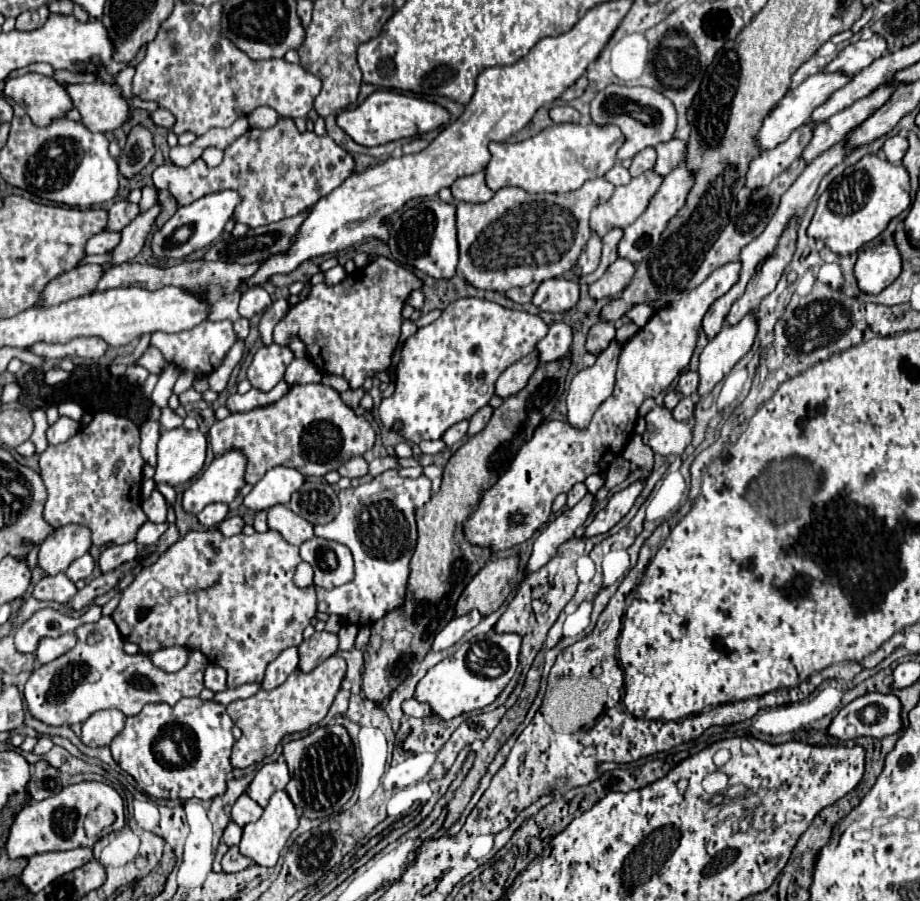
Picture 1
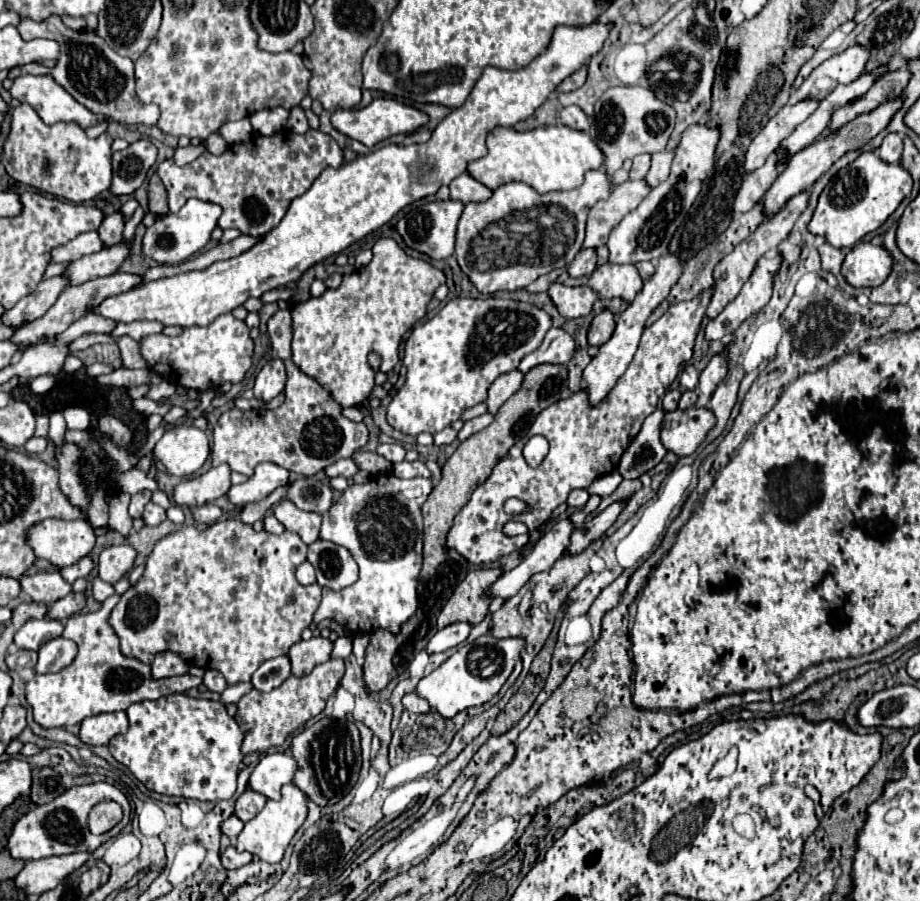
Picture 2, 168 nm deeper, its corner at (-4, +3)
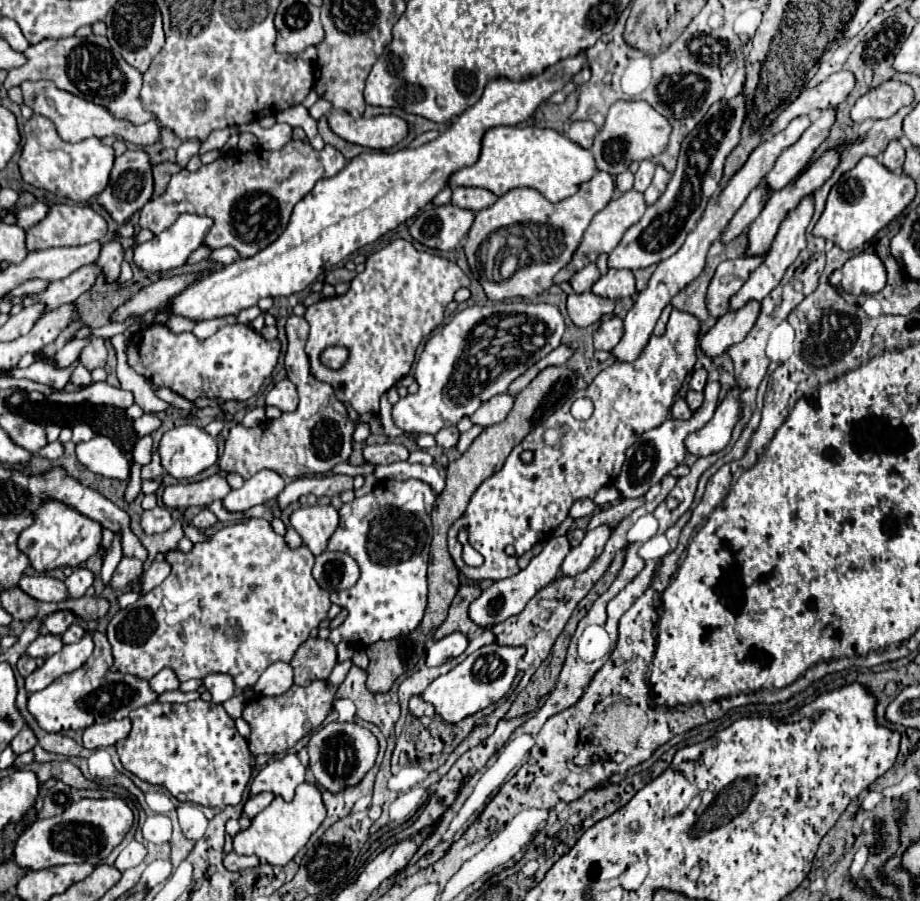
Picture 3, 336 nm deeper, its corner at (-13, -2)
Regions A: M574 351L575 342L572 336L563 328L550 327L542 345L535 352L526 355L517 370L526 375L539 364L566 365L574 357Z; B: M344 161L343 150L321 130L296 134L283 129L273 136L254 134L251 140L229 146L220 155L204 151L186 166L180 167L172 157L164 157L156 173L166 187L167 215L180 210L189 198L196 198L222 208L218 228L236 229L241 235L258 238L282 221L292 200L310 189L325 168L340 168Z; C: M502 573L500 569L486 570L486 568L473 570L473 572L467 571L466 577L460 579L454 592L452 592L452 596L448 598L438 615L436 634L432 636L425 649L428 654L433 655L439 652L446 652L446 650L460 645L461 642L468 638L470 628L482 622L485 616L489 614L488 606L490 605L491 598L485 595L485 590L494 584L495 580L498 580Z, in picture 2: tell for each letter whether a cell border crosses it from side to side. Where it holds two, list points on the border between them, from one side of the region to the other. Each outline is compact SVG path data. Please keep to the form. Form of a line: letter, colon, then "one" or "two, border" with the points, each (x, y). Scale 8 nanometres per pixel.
A: one
B: one
C: two, border (472, 625), (465, 621), (455, 621), (437, 629)

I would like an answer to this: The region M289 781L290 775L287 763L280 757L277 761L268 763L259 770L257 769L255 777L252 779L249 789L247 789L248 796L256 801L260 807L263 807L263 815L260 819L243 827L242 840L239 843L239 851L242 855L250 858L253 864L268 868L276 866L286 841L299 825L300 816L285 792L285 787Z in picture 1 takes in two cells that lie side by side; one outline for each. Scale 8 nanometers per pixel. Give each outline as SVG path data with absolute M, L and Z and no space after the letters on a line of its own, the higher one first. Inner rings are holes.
M282 757L273 763L264 765L255 771L255 777L250 783L247 794L260 807L266 808L272 794L278 790L285 790L290 781L289 769Z
M278 790L272 794L271 799L266 808L263 808L263 815L258 821L248 823L243 827L242 840L239 843L239 851L242 855L250 858L253 864L263 865L264 867L274 867L282 849L286 845L292 832L297 829L299 825L299 814L297 809L291 803L290 797L285 790Z

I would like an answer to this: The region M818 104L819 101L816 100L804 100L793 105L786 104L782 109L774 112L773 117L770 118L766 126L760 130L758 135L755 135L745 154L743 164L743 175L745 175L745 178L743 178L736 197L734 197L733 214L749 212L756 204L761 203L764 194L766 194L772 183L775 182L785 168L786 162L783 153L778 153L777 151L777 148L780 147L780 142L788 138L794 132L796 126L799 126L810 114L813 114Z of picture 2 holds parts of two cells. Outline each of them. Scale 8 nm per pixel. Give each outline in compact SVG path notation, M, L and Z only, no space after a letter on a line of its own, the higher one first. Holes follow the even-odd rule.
M804 100L797 104L786 104L782 109L774 112L773 117L752 139L747 148L743 164L743 175L761 168L766 163L770 154L777 151L780 142L788 138L796 126L804 122L810 114L813 114L819 104L816 100Z
M775 151L766 159L766 163L756 170L748 173L734 197L733 214L749 212L756 204L761 203L762 197L779 174L784 171L785 160L783 153Z

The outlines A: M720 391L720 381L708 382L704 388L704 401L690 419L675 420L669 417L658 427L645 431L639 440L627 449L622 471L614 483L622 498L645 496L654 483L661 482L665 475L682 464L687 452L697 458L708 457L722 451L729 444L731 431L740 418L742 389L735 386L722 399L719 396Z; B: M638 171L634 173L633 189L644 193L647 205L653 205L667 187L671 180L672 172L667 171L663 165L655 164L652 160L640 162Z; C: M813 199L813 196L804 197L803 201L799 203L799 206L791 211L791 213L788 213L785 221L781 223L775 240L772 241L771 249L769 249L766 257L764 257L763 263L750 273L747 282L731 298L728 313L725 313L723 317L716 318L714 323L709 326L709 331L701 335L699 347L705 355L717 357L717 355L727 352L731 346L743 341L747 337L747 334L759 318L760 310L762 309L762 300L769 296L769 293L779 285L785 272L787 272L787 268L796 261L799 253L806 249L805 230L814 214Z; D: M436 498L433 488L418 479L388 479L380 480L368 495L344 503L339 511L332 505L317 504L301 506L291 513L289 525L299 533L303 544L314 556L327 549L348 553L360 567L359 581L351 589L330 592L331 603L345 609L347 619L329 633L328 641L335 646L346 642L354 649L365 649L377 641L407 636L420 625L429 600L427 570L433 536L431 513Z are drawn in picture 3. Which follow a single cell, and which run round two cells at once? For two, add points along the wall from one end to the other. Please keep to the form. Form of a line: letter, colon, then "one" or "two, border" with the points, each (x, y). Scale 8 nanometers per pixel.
A: two, border (721, 399), (716, 405), (712, 417), (683, 440), (684, 447), (688, 451)
B: two, border (656, 164), (651, 181), (644, 192)
C: two, border (761, 302), (755, 299), (748, 300), (738, 308), (730, 310)
D: two, border (338, 511), (338, 524), (328, 538), (327, 548)

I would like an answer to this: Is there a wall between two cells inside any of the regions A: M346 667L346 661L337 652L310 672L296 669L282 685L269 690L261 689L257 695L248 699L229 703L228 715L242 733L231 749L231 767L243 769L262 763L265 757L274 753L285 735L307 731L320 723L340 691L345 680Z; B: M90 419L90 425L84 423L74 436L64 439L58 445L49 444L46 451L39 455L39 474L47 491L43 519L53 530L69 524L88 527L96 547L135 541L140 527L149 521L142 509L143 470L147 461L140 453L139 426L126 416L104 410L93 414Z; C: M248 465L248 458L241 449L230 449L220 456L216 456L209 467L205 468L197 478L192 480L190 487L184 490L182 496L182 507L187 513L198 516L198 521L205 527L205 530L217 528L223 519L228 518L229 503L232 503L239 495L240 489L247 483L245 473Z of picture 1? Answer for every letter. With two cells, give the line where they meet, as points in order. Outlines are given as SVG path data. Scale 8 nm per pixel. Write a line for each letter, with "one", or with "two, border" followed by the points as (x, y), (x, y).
A: one
B: one
C: two, border (227, 504), (220, 501), (212, 502), (198, 515)

